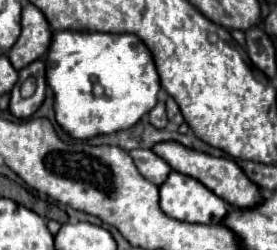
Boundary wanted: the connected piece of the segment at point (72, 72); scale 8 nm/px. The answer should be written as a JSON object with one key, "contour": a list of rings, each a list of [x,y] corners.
{"contour":[[[58,31],[46,57],[46,79],[54,91],[56,121],[76,139],[132,127],[156,105],[160,91],[152,53],[138,35]]]}

